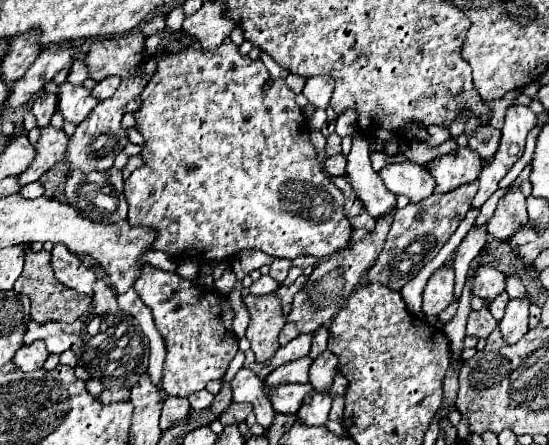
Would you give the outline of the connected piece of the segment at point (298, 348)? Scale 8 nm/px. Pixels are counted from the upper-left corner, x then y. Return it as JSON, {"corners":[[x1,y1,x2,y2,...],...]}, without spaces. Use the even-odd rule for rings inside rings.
{"corners":[[307,333,307,335,299,335,295,337,289,345,281,347,269,361,265,363,257,363,255,357,251,353,245,353,245,367,253,369,261,379,267,379,267,375,271,371,275,371,277,367,289,363,289,361,295,361,295,359,301,359,305,355,309,355,309,349,311,349,311,341,313,341,313,333]]}

